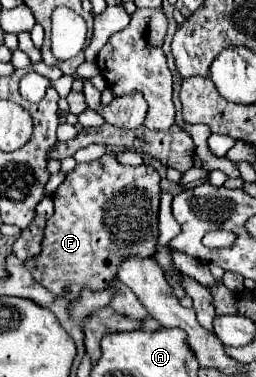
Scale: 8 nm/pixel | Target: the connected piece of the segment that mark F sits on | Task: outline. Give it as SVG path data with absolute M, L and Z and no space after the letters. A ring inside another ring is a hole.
M107 153L91 163L77 163L73 171L67 173L65 181L53 195L55 213L47 221L45 239L41 243L43 251L39 257L25 261L25 267L33 273L35 281L41 283L51 293L73 301L83 287L103 291L105 283L115 279L117 267L127 257L151 257L157 247L157 209L159 209L159 175L153 167L129 167L121 165L115 153Z

